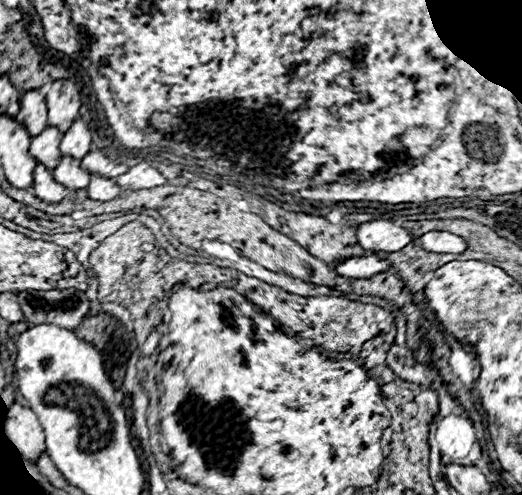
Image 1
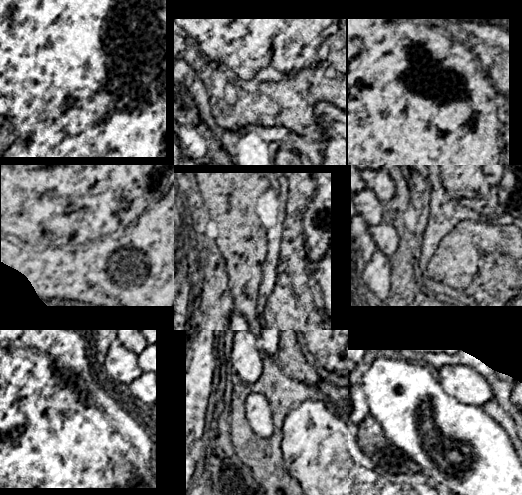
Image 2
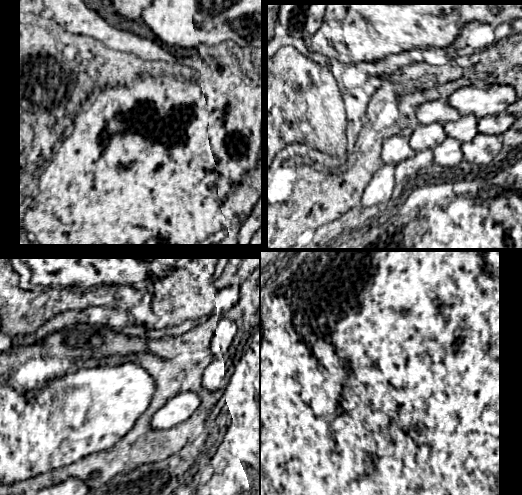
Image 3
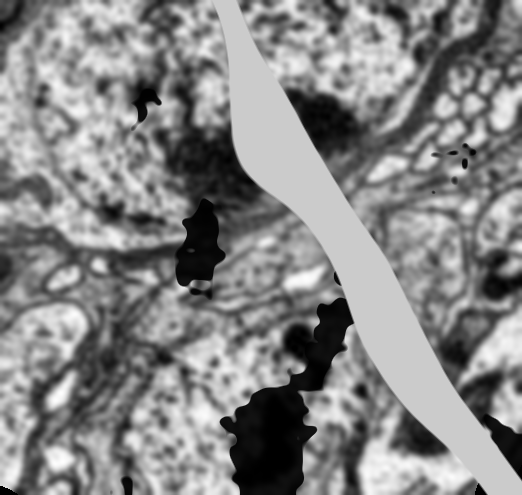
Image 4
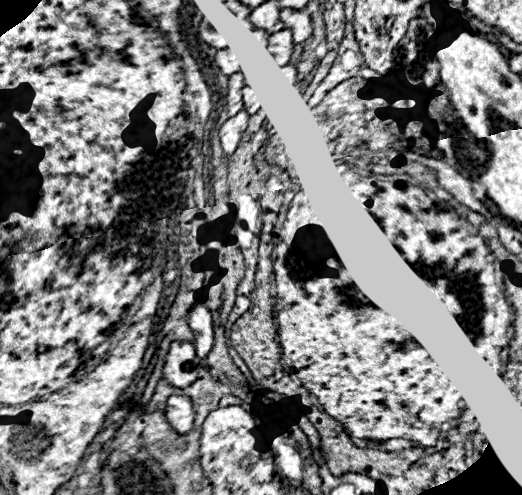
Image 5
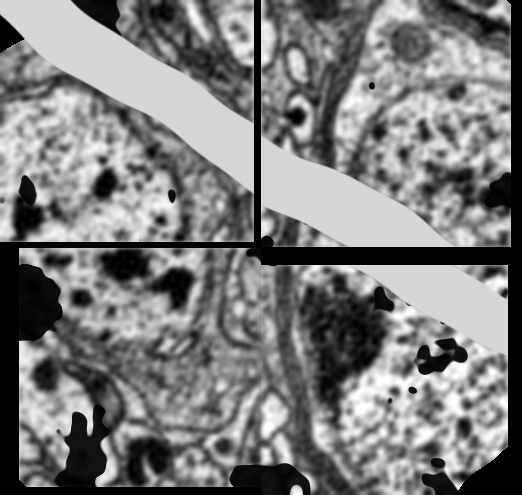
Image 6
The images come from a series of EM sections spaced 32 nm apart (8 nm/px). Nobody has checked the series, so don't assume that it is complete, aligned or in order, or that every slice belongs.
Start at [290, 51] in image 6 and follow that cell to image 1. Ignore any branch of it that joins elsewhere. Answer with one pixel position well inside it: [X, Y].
[434, 240]

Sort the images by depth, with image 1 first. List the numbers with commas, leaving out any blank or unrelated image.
1, 2, 3, 4, 5, 6

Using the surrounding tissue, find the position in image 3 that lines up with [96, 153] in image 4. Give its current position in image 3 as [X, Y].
[285, 425]

